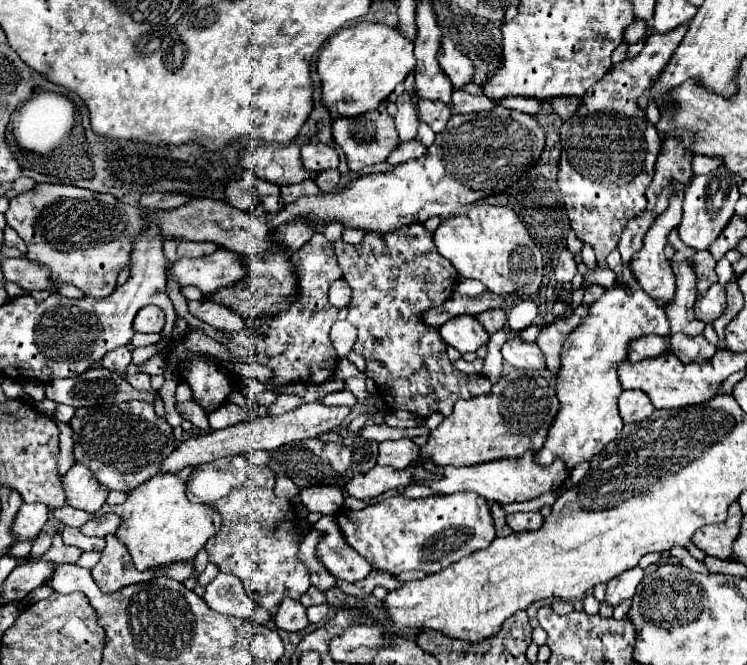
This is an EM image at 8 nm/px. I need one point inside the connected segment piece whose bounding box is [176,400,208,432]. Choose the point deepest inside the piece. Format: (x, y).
(191, 411)

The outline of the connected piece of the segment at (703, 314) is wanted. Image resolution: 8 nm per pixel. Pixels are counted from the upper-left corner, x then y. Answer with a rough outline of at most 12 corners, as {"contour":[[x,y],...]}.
{"contour":[[712,284],[698,298],[696,316],[706,324],[726,310],[726,288]]}

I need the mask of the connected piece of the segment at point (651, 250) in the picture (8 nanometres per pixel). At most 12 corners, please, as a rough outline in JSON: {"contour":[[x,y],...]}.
{"contour":[[670,182],[668,208],[644,234],[630,272],[652,298],[672,302],[674,274],[664,246],[680,224],[684,186]]}

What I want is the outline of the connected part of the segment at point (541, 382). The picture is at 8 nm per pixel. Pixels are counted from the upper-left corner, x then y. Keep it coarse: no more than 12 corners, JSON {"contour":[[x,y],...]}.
{"contour":[[550,370],[458,400],[420,458],[474,466],[538,452],[556,410]]}

